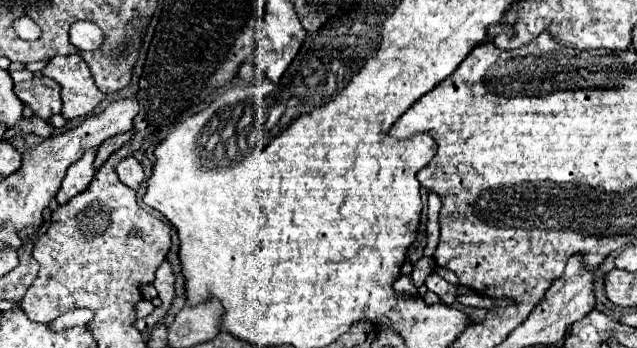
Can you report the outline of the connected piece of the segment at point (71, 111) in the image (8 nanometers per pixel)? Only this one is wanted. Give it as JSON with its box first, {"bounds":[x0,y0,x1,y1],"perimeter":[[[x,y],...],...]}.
{"bounds":[44,54,104,120],"perimeter":[[[72,54],[72,56],[54,56],[50,60],[50,64],[44,68],[44,76],[54,78],[62,86],[62,102],[64,102],[62,116],[68,118],[68,120],[86,116],[88,112],[92,112],[92,108],[96,104],[100,104],[104,100],[104,94],[94,84],[94,78],[90,74],[88,64],[78,54]]]}

